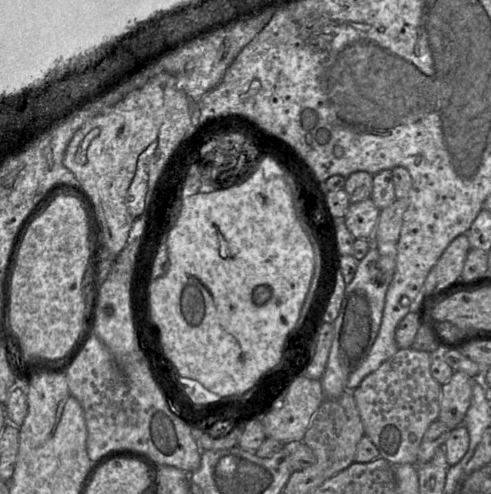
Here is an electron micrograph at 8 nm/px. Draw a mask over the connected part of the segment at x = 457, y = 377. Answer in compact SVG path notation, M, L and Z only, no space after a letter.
M455 371L449 382L442 385L438 420L446 424L450 429L455 429L457 426L463 425L466 413L471 404L472 388L475 379L465 372Z

